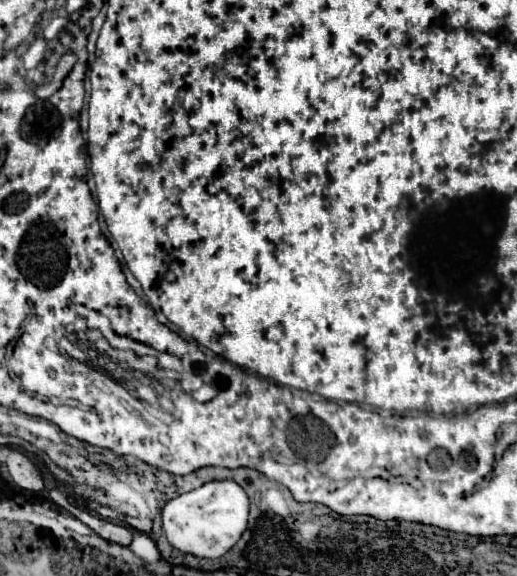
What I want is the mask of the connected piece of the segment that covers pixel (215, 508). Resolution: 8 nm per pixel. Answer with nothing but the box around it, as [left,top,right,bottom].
[162,480,248,558]

